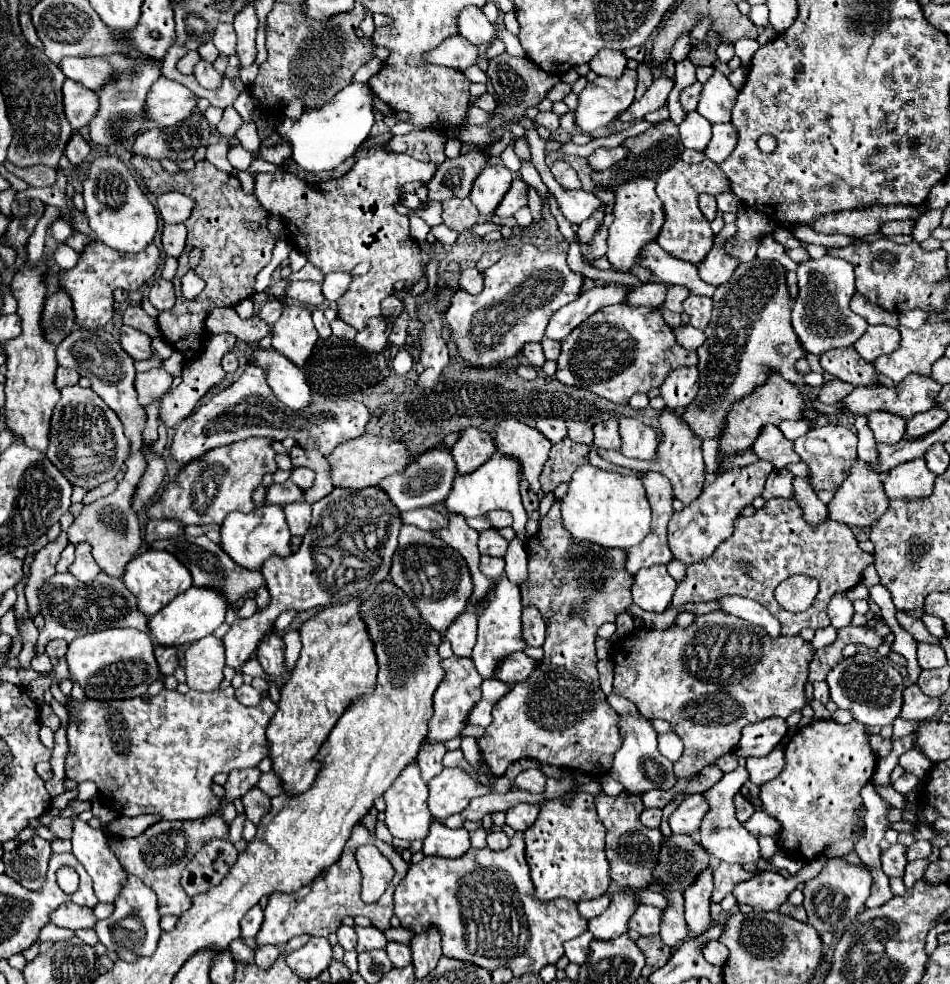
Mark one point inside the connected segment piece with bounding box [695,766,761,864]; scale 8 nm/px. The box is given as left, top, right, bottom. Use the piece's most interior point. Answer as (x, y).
(719, 827)

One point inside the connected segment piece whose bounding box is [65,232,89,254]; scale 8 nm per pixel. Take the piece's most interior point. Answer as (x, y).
(77, 241)

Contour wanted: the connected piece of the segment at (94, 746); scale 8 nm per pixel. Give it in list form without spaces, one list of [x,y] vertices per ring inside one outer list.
[[[231,686],[213,692],[179,694],[177,690],[161,690],[157,696],[137,696],[125,700],[93,700],[93,698],[67,698],[69,722],[67,740],[69,752],[65,760],[65,776],[75,782],[95,782],[101,798],[121,816],[157,814],[165,820],[189,820],[217,812],[221,802],[213,796],[213,776],[219,772],[243,770],[257,766],[269,754],[265,730],[277,712],[271,698],[261,698],[253,708],[237,702]]]

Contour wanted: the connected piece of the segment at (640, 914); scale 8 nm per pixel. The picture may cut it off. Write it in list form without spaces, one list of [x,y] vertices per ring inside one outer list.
[[[639,904],[633,916],[629,918],[629,928],[637,930],[641,936],[657,934],[661,924],[661,910],[649,904]]]

